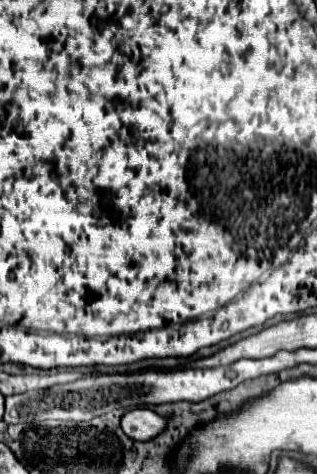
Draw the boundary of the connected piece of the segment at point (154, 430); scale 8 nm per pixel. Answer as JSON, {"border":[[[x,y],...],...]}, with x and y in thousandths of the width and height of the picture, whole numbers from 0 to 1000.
{"border":[[[420,863],[388,876],[382,901],[401,922],[426,930],[476,930],[527,901],[527,884],[476,863]]]}

